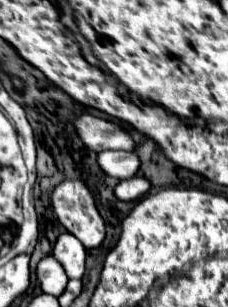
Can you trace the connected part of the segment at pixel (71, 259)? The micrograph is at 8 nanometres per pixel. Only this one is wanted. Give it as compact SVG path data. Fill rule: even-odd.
M62 233L52 249L52 255L62 263L64 271L70 279L82 279L86 249L74 235Z

